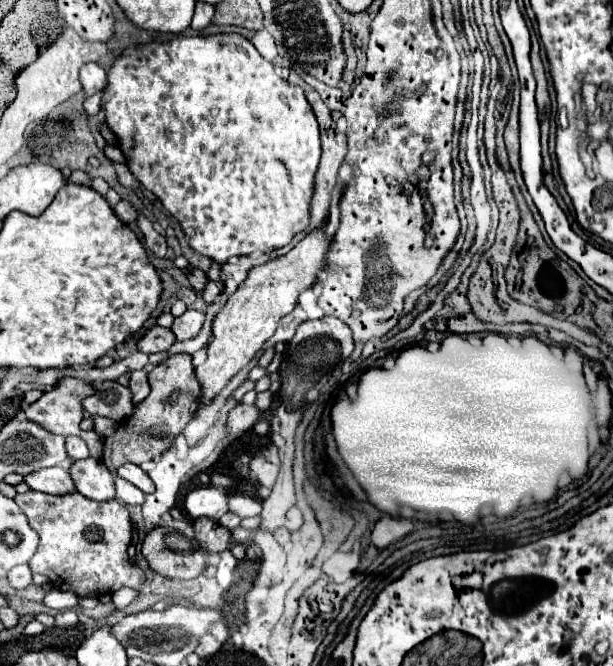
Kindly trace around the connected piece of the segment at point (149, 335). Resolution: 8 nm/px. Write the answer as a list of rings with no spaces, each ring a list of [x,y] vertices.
[[[154,326],[146,332],[146,336],[138,342],[138,348],[142,352],[162,352],[168,350],[172,344],[176,342],[176,336],[170,328],[162,328],[162,326]]]

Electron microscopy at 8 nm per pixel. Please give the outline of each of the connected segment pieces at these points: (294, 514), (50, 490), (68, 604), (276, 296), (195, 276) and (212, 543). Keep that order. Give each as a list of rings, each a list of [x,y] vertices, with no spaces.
[[[292,506],[290,508],[290,512],[286,514],[286,522],[284,522],[284,526],[290,530],[290,532],[296,532],[300,526],[302,526],[302,512],[296,508],[296,506]]]
[[[42,468],[40,472],[32,472],[24,476],[24,482],[38,492],[44,494],[70,494],[76,492],[74,480],[66,468]]]
[[[52,588],[44,596],[42,604],[48,606],[48,608],[54,608],[54,610],[66,610],[66,608],[76,608],[78,606],[78,598],[72,592],[62,592],[62,590]]]
[[[322,228],[322,232],[310,232],[310,236],[300,240],[288,254],[250,270],[246,282],[228,298],[222,312],[214,318],[212,342],[208,344],[208,358],[194,370],[196,380],[200,384],[200,404],[210,404],[218,396],[218,392],[242,368],[248,366],[256,352],[262,350],[264,342],[274,336],[278,320],[294,310],[300,290],[312,286],[318,280],[318,274],[324,270],[328,250],[330,242],[326,240]]]
[[[193,269],[188,274],[189,282],[193,289],[202,291],[208,282],[206,274],[198,269]]]
[[[196,518],[194,530],[196,530],[196,540],[202,544],[202,548],[206,548],[210,552],[228,550],[232,544],[232,532],[224,526],[220,526],[216,520]]]

